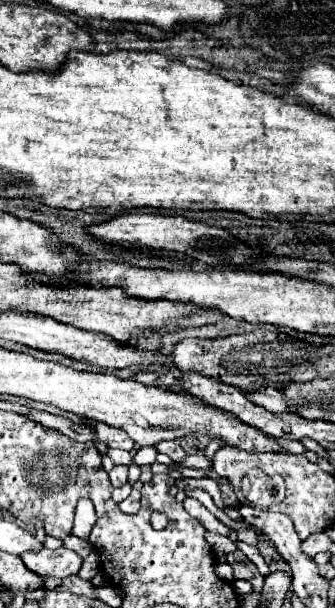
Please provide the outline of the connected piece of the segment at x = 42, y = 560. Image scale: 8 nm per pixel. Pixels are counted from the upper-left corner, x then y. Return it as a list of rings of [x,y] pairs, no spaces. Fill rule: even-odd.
[[[43,547],[41,551],[25,551],[21,553],[21,559],[27,565],[27,569],[41,577],[69,577],[75,575],[83,563],[81,555],[65,547],[59,549]]]

